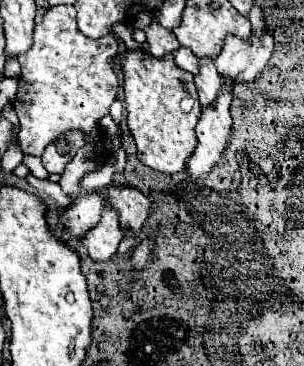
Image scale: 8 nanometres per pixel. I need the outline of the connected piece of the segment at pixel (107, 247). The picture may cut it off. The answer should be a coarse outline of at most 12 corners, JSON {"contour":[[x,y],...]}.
{"contour":[[117,212],[83,238],[91,260],[107,262],[121,242]]}

